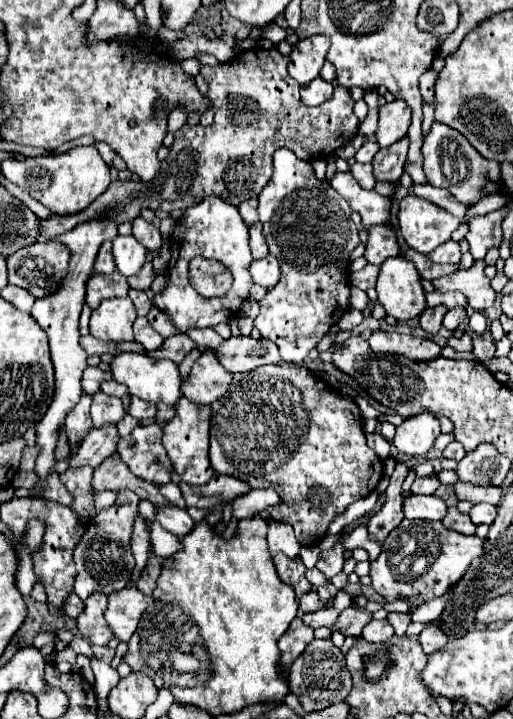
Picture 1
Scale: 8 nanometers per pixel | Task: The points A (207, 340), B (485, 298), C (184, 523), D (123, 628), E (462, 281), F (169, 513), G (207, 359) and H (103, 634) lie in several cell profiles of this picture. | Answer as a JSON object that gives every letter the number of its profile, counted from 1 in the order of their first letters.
{"A":1,"B":2,"C":3,"D":4,"E":2,"F":3,"G":5,"H":6}

